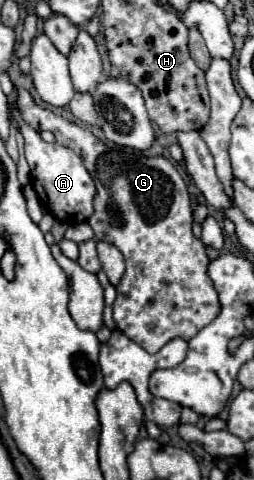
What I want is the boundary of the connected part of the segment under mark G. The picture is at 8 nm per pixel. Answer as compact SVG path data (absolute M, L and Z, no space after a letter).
M27 90L19 94L17 106L21 118L33 130L37 132L51 130L55 134L55 142L79 154L87 172L95 182L95 190L97 190L93 200L95 212L87 222L95 232L95 240L111 242L123 252L125 266L127 266L117 286L117 298L113 302L113 320L117 328L125 336L131 336L131 340L143 346L147 352L157 352L173 338L191 340L201 328L205 328L205 324L209 324L219 314L219 298L213 288L213 280L207 274L209 258L205 254L205 246L201 240L193 236L191 230L193 212L191 212L189 192L175 166L165 158L145 158L141 154L125 154L125 152L121 160L121 150L113 150L105 146L89 130L53 114L47 108L37 106Z

